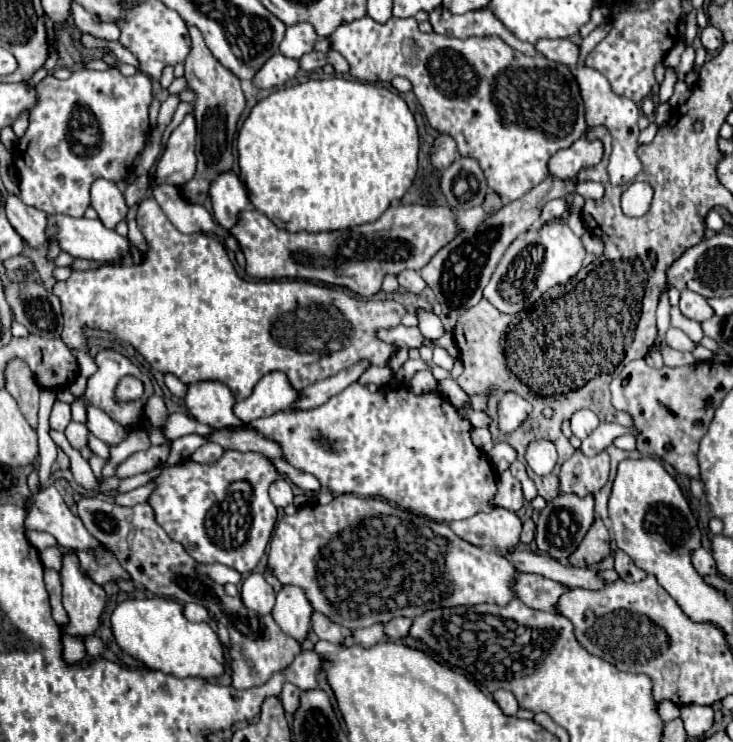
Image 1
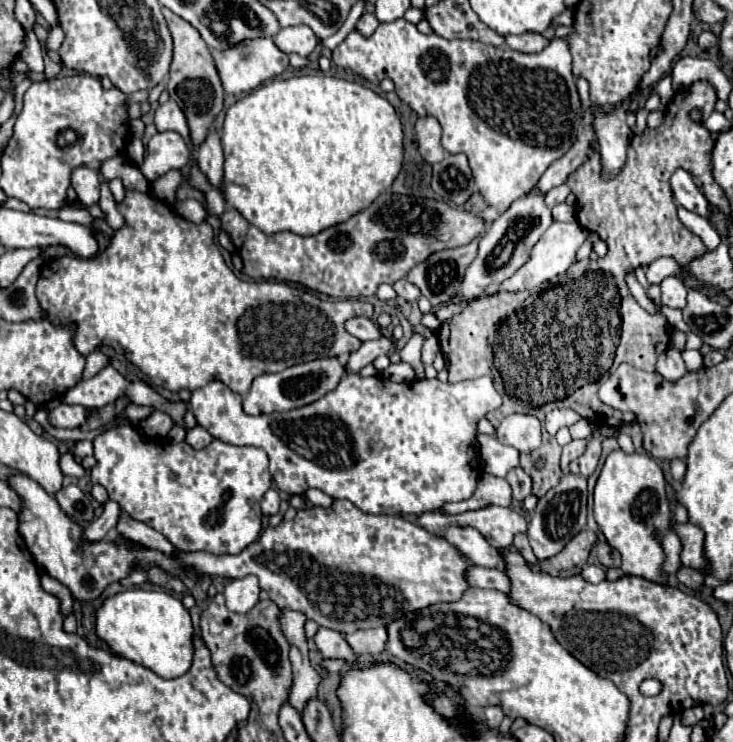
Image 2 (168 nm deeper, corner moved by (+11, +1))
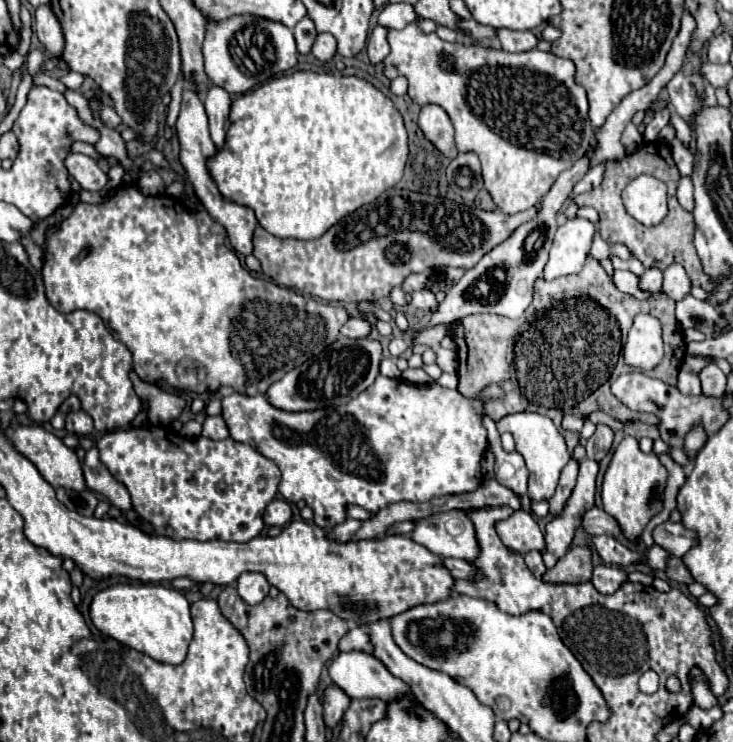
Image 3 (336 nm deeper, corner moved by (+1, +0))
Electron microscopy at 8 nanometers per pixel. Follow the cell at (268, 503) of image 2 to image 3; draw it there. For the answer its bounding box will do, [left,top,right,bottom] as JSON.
[263,498,291,528]

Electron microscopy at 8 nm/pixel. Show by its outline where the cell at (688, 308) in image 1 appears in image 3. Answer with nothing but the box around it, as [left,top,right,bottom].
[663,264,691,300]

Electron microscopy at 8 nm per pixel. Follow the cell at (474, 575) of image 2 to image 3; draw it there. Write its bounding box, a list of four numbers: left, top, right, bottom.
[443,558,475,578]

